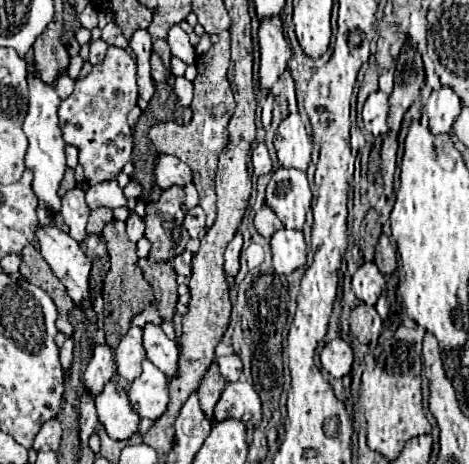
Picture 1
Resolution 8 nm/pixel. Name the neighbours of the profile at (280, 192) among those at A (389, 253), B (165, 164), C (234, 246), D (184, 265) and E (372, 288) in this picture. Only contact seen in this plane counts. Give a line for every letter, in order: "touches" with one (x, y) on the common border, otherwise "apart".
A: apart
B: apart
C: apart
D: apart
E: apart

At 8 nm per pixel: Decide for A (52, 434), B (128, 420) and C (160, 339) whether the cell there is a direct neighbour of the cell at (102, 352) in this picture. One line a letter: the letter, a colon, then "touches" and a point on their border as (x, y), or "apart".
A: apart
B: touches (103, 388)
C: apart

